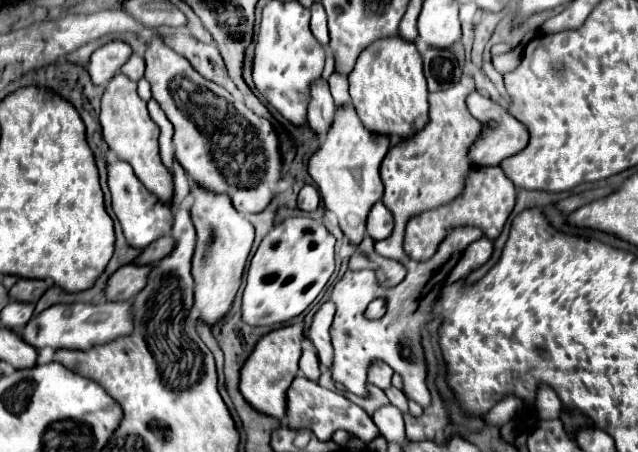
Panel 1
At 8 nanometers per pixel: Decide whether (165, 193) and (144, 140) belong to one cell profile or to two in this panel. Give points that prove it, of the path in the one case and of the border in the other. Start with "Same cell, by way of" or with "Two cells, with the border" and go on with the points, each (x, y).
Same cell, by way of (156, 168)

